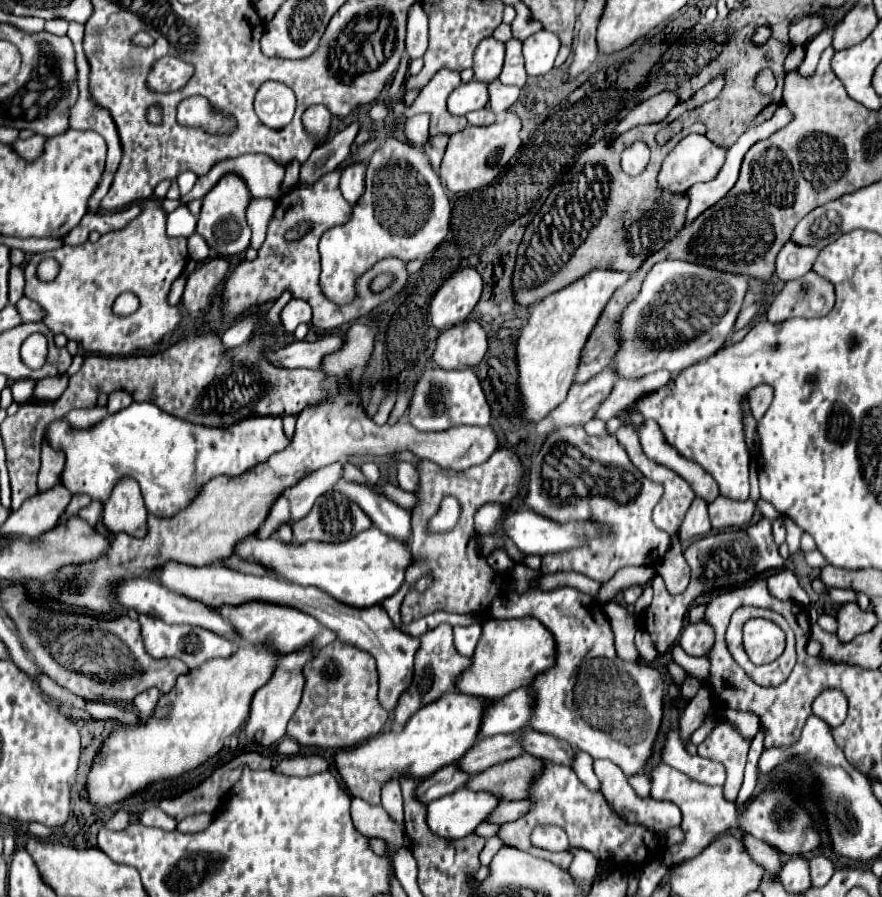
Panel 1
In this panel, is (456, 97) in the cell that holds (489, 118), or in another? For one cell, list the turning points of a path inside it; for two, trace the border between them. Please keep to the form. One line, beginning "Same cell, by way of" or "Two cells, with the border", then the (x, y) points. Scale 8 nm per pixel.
Two cells, with the border (466, 117), (466, 115), (469, 112), (474, 112), (475, 110), (480, 110), (481, 108), (487, 106)

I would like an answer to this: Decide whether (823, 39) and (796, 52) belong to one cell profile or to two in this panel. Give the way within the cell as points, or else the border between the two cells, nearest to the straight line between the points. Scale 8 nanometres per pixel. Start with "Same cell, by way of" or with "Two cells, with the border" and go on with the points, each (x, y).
Two cells, with the border (798, 71), (799, 66), (801, 66), (803, 60), (805, 59), (806, 48)

